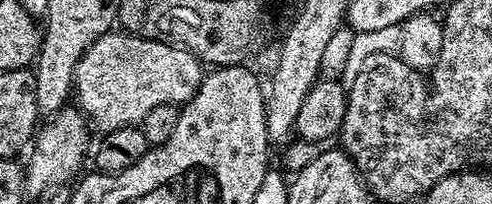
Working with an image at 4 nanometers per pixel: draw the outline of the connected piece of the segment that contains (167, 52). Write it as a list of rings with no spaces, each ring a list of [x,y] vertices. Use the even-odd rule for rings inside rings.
[[[111,30],[92,39],[79,58],[74,70],[72,92],[76,98],[78,95],[77,107],[82,110],[87,121],[95,129],[98,127],[99,133],[105,134],[112,130],[141,125],[148,110],[153,110],[156,106],[187,104],[196,94],[203,75],[202,61],[196,59],[188,50],[159,40],[146,40],[142,36],[132,36],[122,30]]]

